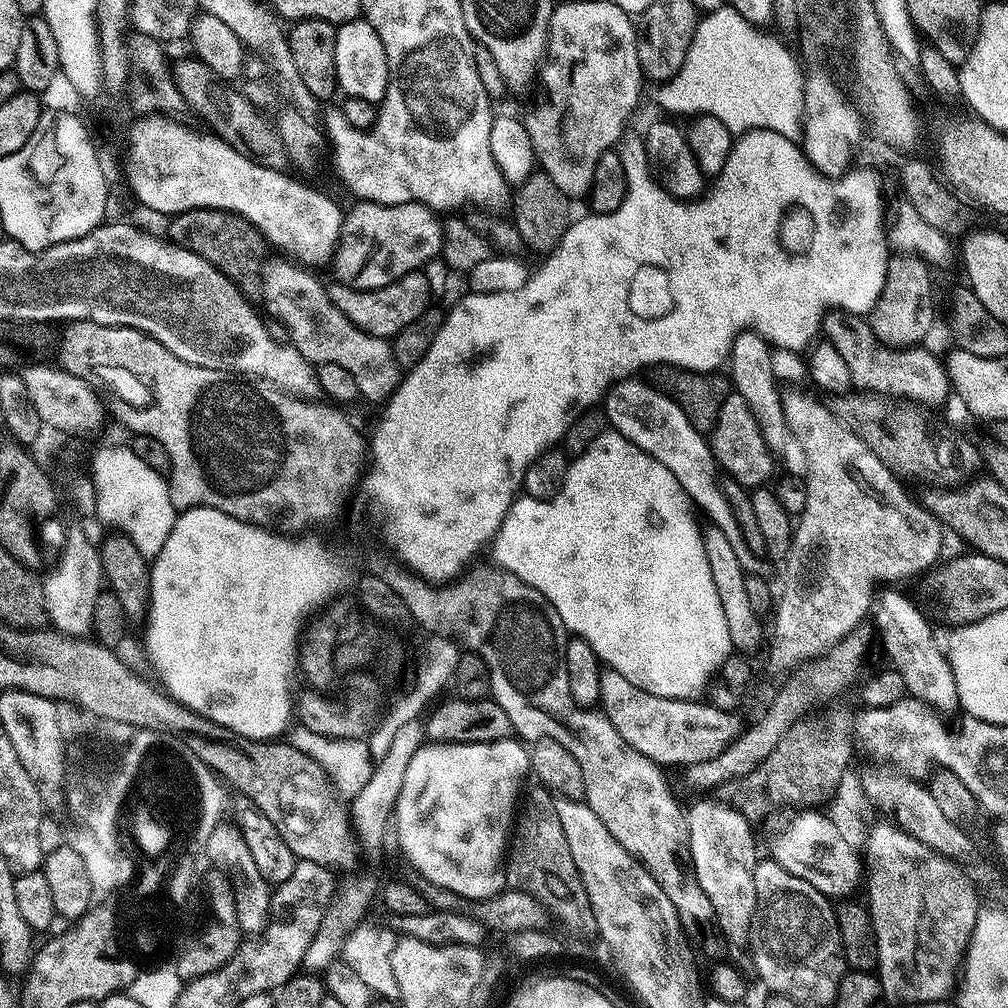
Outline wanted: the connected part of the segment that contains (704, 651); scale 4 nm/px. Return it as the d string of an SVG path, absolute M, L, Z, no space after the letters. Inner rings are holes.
M605 430L601 436L594 438L594 442L590 442L590 446L581 456L575 457L569 463L566 482L560 493L552 500L517 498L512 501L491 548L493 547L493 554L500 559L497 560L499 565L537 588L556 607L569 633L573 637L585 640L605 665L615 669L616 672L621 672L630 682L634 682L634 686L650 694L675 700L690 700L699 697L698 694L704 687L704 691L709 687L710 681L734 652L730 630L726 624L726 614L708 561L706 536L703 531L700 533L700 524L696 521L695 515L697 516L694 505L674 473L658 458L640 449L620 432Z

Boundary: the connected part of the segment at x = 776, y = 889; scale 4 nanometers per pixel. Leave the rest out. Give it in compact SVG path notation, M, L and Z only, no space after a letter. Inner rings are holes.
M771 858L761 859L756 866L756 873L754 874L754 886L756 887L756 920L758 923L754 928L754 940L756 936L756 946L752 950L752 960L756 963L756 972L764 979L764 984L773 993L782 996L795 996L797 1000L804 1002L809 1000L812 1004L828 1004L831 1005L839 994L840 981L844 979L846 973L849 971L849 965L845 959L844 943L840 936L840 924L837 920L837 909L832 905L833 901L829 897L824 896L818 890L806 881L805 878L796 877L790 870L784 869L781 864Z

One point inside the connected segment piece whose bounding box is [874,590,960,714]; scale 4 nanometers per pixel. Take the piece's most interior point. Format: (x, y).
(908, 640)

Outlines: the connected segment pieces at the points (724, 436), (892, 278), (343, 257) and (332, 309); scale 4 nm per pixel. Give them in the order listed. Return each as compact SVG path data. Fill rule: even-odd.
M729 391L721 402L716 424L710 433L710 443L712 452L716 456L716 463L725 473L728 471L732 475L731 479L741 488L751 490L769 483L774 457L767 448L762 430L759 429L750 406L739 392Z
M896 254L888 261L886 282L882 294L870 313L872 333L881 345L890 348L910 348L924 342L936 320L936 304L932 301L930 265L919 256Z
M356 202L352 209L347 209L344 224L340 227L340 240L336 244L335 253L330 261L330 268L348 287L348 290L372 292L375 288L390 286L398 278L423 269L427 260L440 256L440 246L444 242L444 230L441 221L436 221L437 213L425 204L374 204Z
M287 263L272 264L263 269L263 311L284 323L289 336L287 339L311 364L337 363L354 376L363 399L387 401L402 379L402 369L394 358L391 343L385 337L371 336L352 321L345 309L343 312L338 305L332 304L319 278L308 273L311 271L305 270L299 263Z

